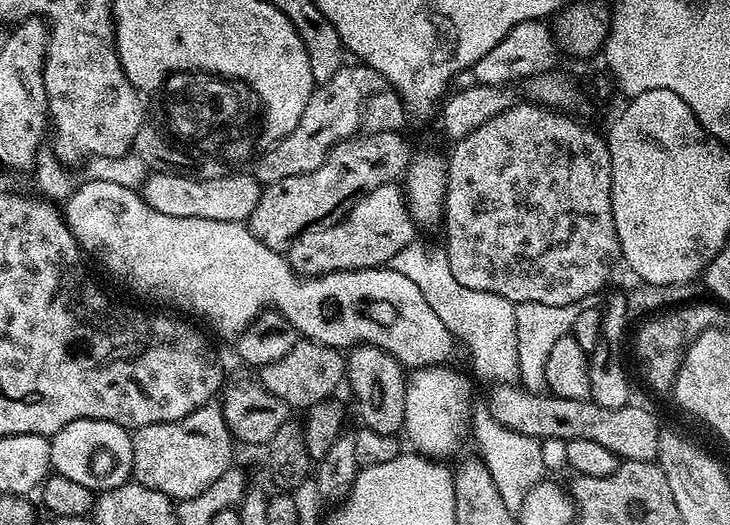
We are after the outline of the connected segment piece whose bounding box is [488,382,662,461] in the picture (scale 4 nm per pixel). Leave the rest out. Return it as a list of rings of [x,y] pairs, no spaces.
[[[516,382],[493,383],[488,396],[488,412],[497,424],[504,424],[510,430],[527,436],[535,436],[547,442],[553,436],[556,440],[589,440],[606,446],[615,456],[624,460],[655,461],[660,455],[660,434],[662,425],[652,412],[639,408],[636,402],[629,402],[625,408],[598,406],[591,398],[562,398],[543,392],[528,392]]]

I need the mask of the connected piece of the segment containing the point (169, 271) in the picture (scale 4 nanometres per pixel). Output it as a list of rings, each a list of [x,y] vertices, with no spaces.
[[[90,180],[80,185],[73,191],[67,200],[63,201],[62,211],[64,220],[70,226],[74,238],[80,243],[81,249],[89,257],[97,256],[100,264],[116,280],[121,280],[130,291],[136,296],[145,296],[148,300],[157,300],[160,304],[169,304],[172,308],[181,308],[184,312],[193,312],[196,316],[201,316],[204,320],[209,320],[218,331],[224,336],[235,338],[265,310],[275,310],[281,312],[286,319],[296,328],[301,337],[317,340],[319,344],[325,344],[331,348],[341,350],[351,349],[353,346],[362,344],[373,344],[374,347],[388,352],[398,363],[404,365],[405,369],[415,370],[417,368],[430,368],[443,365],[456,352],[458,341],[453,336],[452,331],[445,326],[442,318],[430,310],[430,302],[426,302],[426,297],[422,295],[422,290],[406,278],[406,274],[398,274],[391,266],[383,268],[363,268],[362,270],[350,270],[349,272],[331,272],[321,276],[299,276],[299,274],[288,265],[287,259],[281,253],[270,250],[270,246],[262,246],[258,238],[254,238],[252,231],[240,222],[222,222],[221,220],[211,220],[210,218],[174,218],[174,214],[158,214],[144,201],[143,195],[135,188],[117,186],[115,182],[102,182],[101,180]]]

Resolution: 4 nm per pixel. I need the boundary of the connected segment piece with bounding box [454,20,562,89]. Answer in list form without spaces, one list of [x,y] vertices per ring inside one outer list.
[[[527,20],[514,26],[514,30],[510,30],[510,34],[506,34],[506,38],[502,38],[502,42],[498,42],[498,46],[490,50],[490,54],[482,54],[478,62],[460,70],[454,81],[455,87],[457,89],[469,88],[475,84],[508,86],[513,83],[511,80],[520,78],[524,80],[529,76],[536,76],[539,72],[555,69],[556,59],[562,56],[562,49],[553,29],[549,25],[547,28],[546,25],[547,23],[539,20]]]

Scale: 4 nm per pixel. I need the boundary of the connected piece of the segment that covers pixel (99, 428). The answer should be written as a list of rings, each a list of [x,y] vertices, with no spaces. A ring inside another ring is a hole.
[[[75,420],[51,437],[51,467],[70,482],[82,482],[93,490],[120,487],[129,482],[132,475],[132,438],[129,429],[105,420]]]

